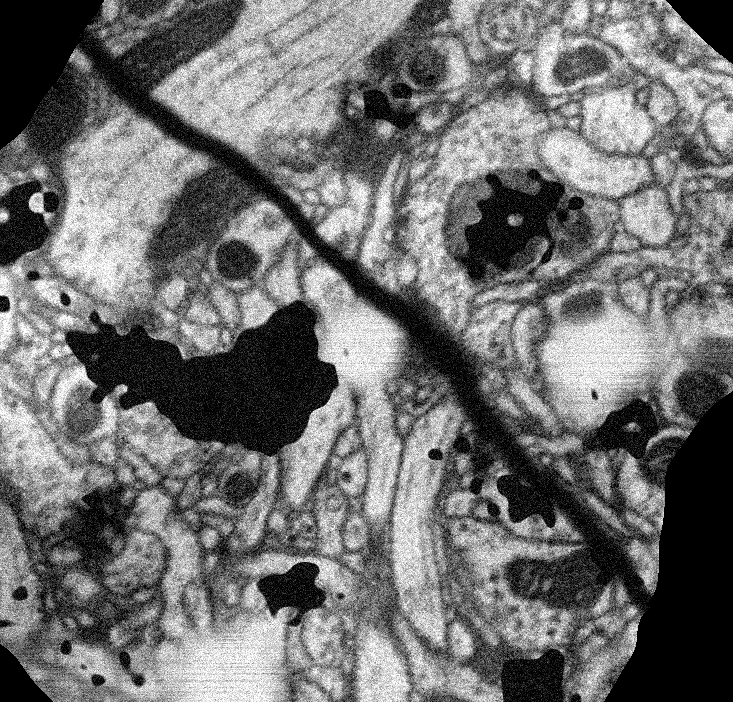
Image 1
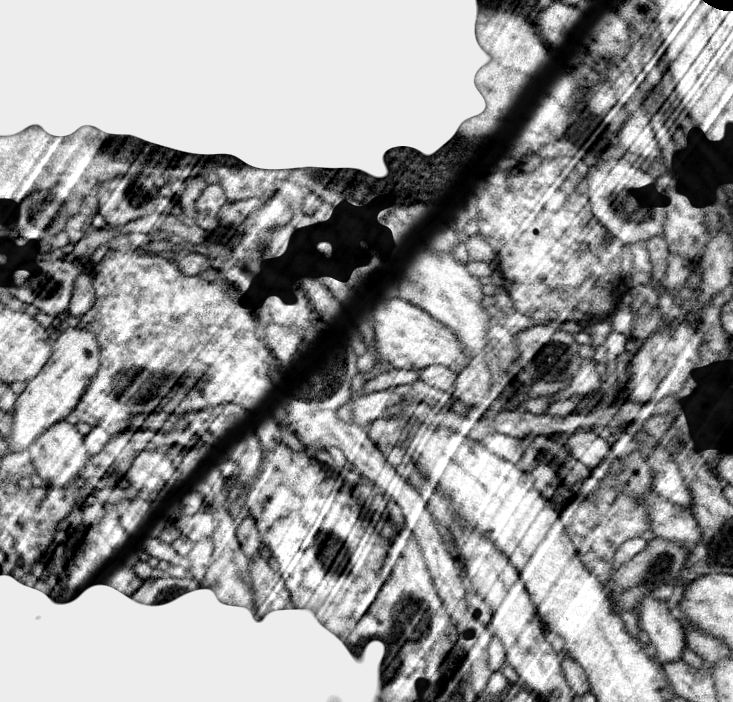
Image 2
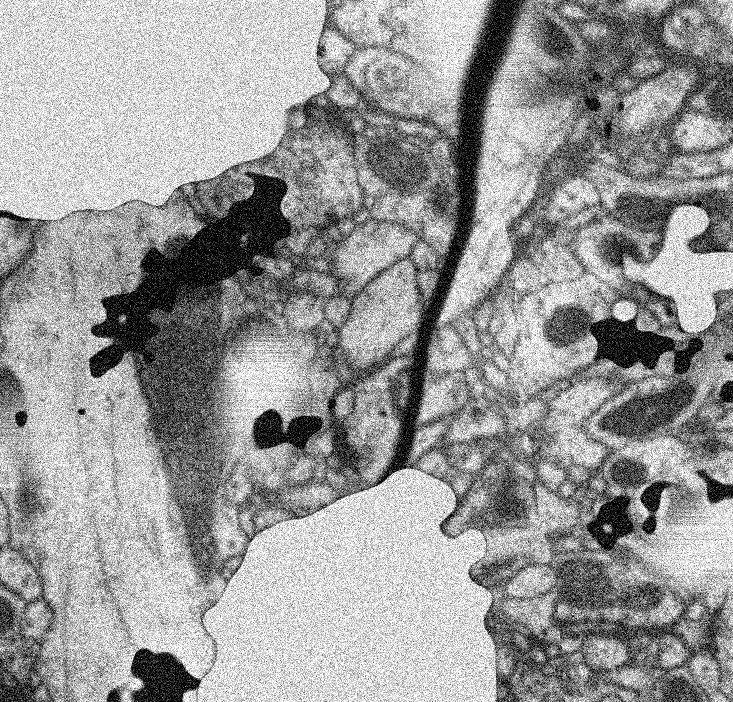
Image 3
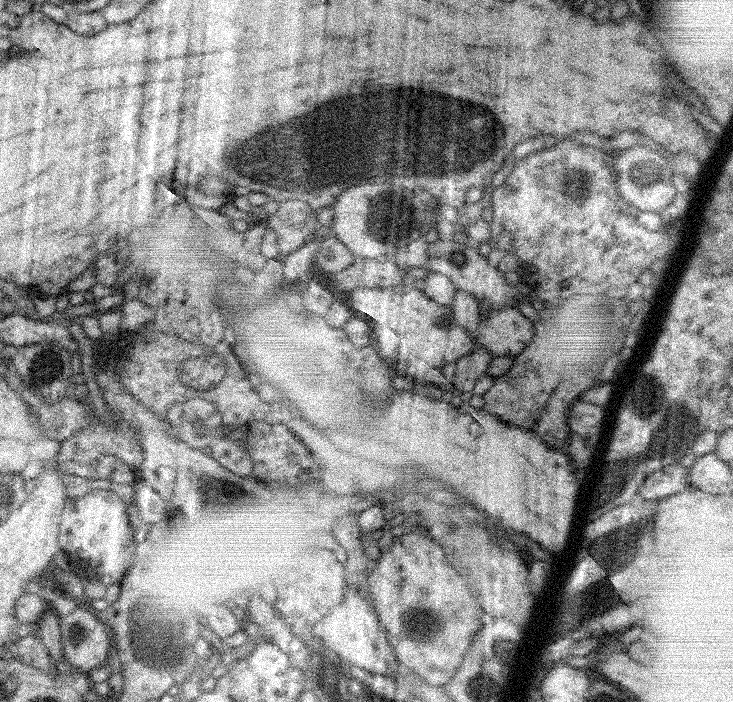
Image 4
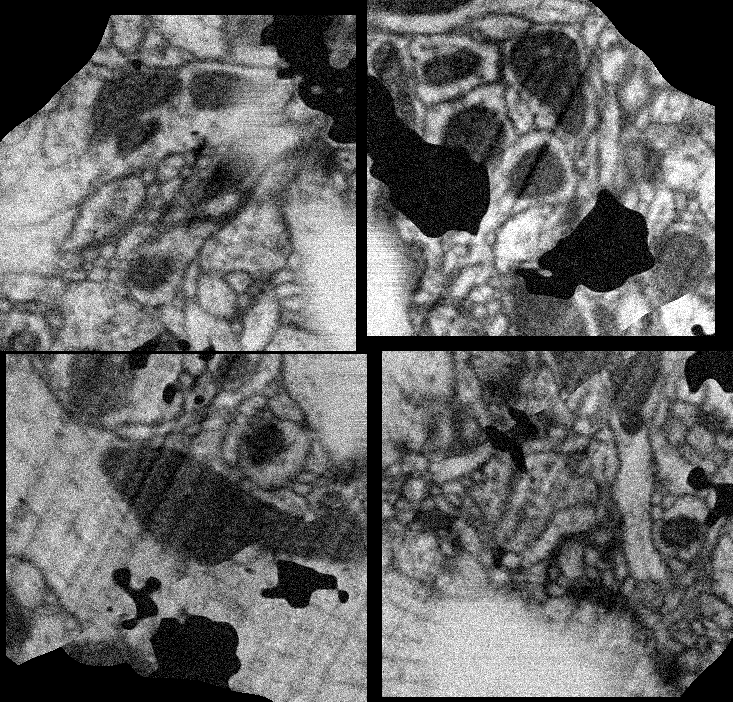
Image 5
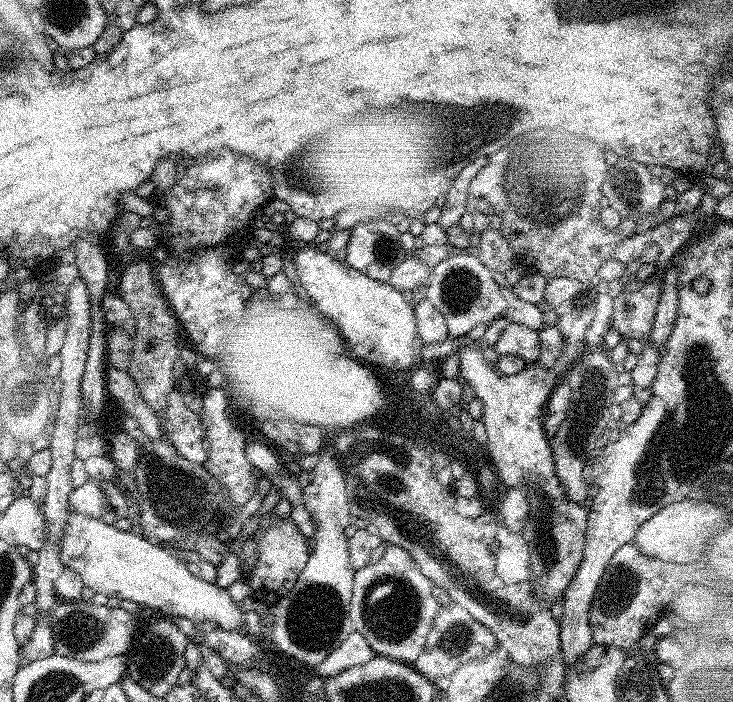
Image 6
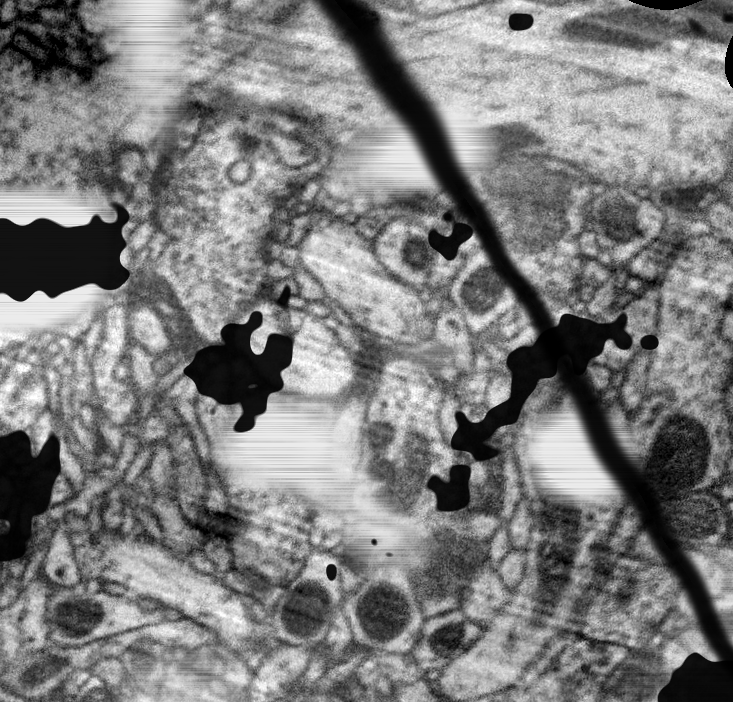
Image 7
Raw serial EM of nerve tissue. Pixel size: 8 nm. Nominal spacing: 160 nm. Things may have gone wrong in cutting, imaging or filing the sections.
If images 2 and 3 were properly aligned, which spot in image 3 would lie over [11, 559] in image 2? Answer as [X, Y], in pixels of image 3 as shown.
[579, 676]

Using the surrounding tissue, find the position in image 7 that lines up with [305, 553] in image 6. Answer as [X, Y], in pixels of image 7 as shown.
[306, 544]

